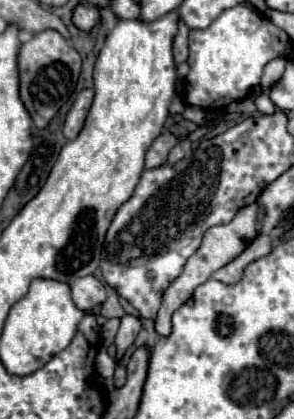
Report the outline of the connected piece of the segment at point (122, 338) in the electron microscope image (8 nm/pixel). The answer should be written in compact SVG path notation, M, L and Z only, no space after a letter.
M125 314L121 318L121 326L119 326L119 332L117 332L117 338L115 338L115 344L117 344L117 354L119 358L125 354L125 350L135 342L137 334L141 330L141 320L131 316L131 314Z

